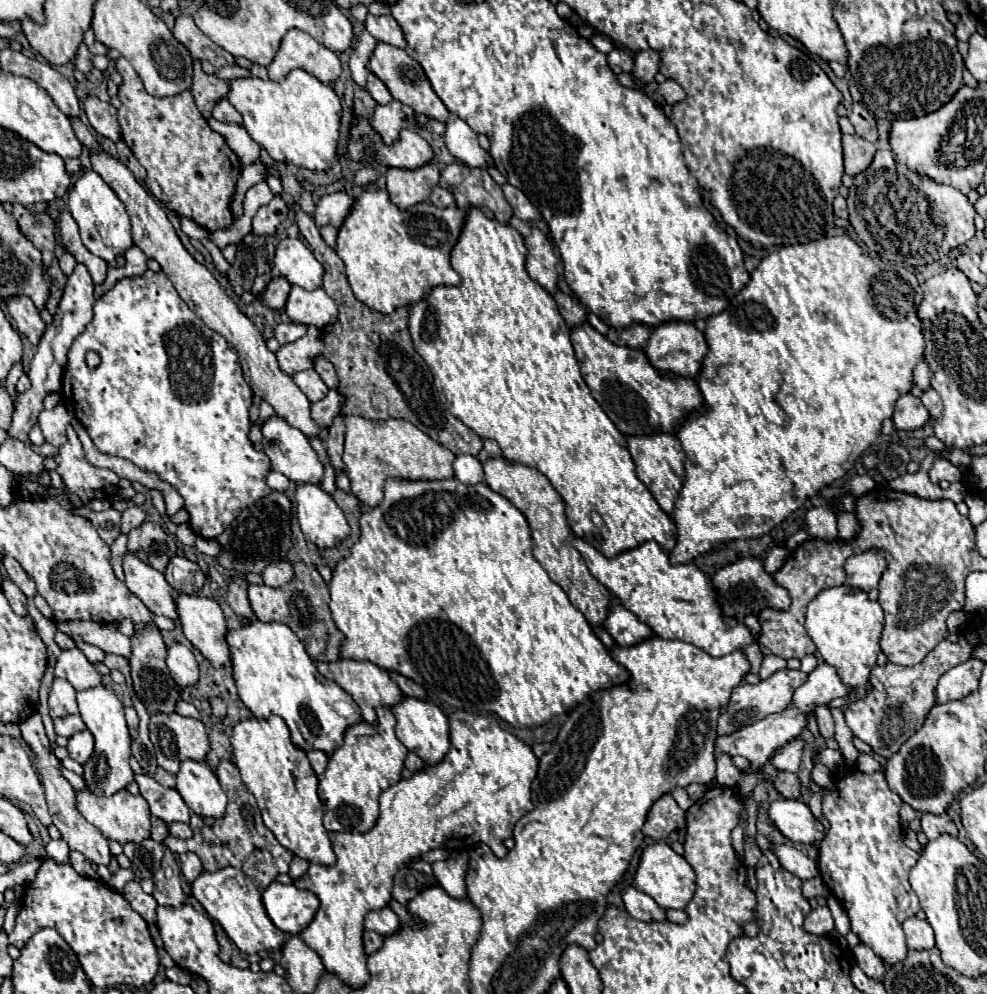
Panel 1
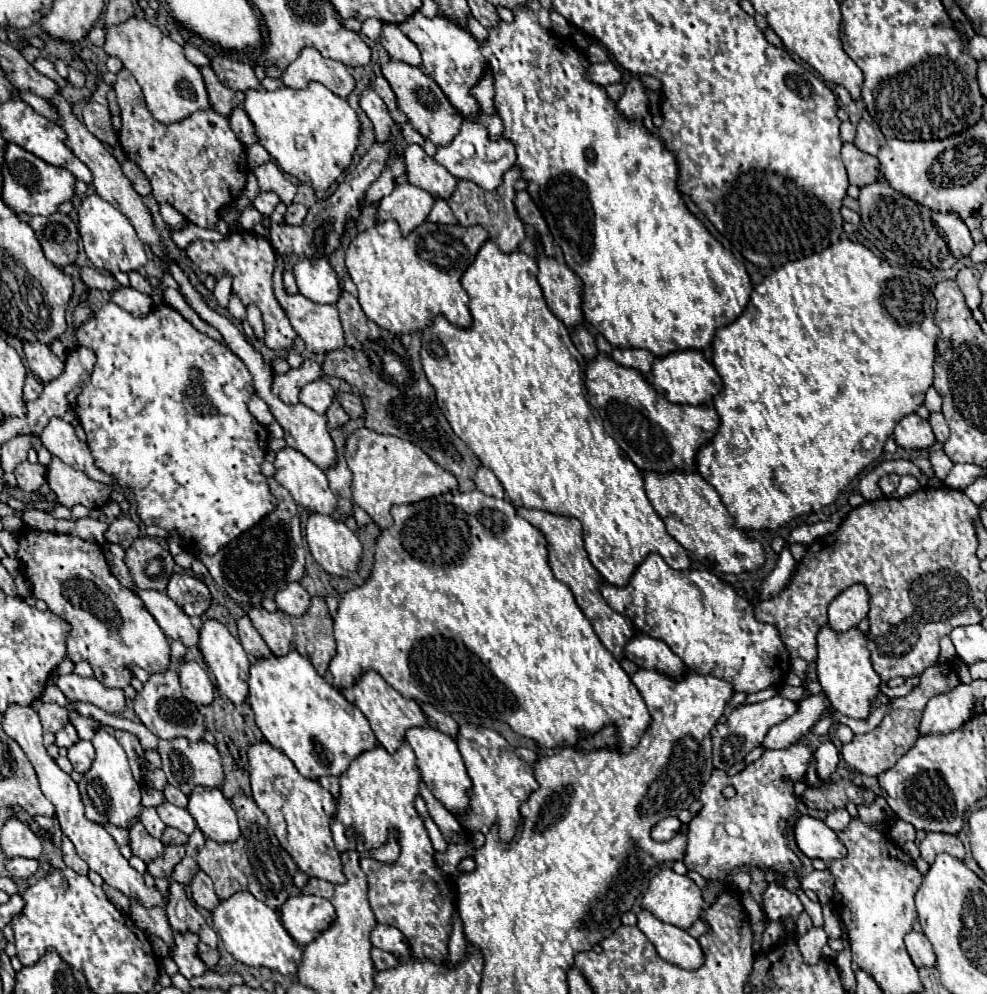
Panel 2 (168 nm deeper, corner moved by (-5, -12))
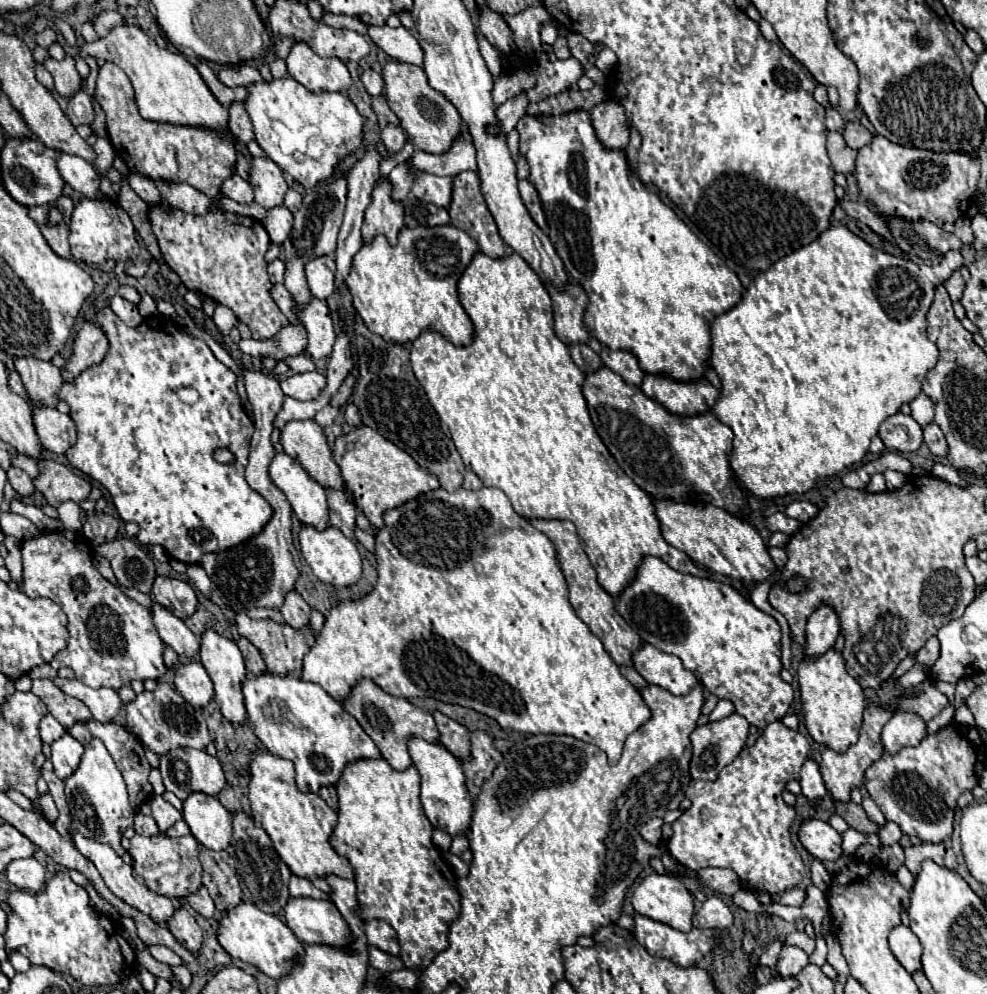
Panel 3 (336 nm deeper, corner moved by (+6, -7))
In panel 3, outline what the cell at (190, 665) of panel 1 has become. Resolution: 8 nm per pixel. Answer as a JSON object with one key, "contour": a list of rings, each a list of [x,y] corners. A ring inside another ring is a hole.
{"contour":[[[188,661],[188,663],[178,665],[174,685],[176,685],[176,691],[192,707],[206,707],[214,697],[212,679],[208,677],[200,661]]]}

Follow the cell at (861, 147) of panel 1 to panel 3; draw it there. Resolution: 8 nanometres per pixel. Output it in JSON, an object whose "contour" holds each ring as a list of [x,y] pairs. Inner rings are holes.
{"contour":[[[838,131],[828,133],[828,143],[826,143],[826,147],[828,147],[828,155],[830,155],[830,159],[832,159],[834,171],[844,173],[844,175],[848,175],[848,173],[854,171],[856,151],[846,145],[844,137],[842,137]]]}

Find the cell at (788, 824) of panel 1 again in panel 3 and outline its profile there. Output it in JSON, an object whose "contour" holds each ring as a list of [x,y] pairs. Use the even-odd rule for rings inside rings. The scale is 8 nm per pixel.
{"contour":[[[808,819],[800,827],[800,841],[820,861],[836,861],[842,855],[842,835],[828,821]]]}

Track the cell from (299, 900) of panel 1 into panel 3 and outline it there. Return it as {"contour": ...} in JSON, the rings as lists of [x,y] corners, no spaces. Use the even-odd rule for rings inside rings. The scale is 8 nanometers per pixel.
{"contour":[[[296,897],[288,901],[284,911],[286,925],[306,945],[330,945],[342,949],[350,947],[354,941],[348,923],[332,901]]]}

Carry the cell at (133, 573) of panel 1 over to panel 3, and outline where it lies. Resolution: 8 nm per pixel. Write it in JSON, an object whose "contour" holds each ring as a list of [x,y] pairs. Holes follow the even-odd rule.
{"contour":[[[158,603],[152,605],[152,619],[162,641],[168,647],[172,647],[180,657],[188,657],[188,659],[198,657],[200,639],[186,627],[182,619],[178,619],[176,615],[170,615],[170,611],[166,611],[164,607],[158,607]]]}

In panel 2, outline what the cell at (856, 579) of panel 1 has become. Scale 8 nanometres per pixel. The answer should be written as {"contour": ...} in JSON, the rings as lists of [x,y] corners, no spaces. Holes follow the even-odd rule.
{"contour":[[[853,584],[843,590],[829,606],[831,628],[843,632],[857,626],[869,612],[869,592],[863,584]]]}

